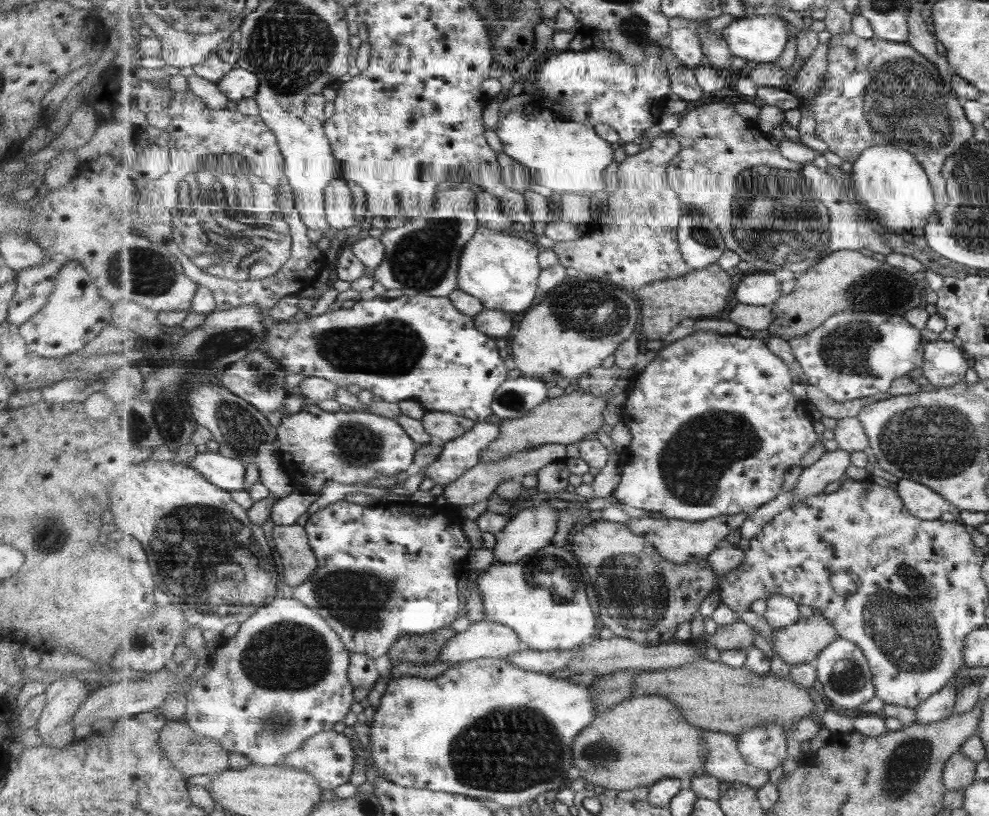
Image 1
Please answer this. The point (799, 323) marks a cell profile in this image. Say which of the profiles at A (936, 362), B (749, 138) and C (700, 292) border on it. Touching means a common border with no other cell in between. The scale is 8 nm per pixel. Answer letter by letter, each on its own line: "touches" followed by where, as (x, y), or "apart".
A: apart
B: touches (826, 257)
C: apart

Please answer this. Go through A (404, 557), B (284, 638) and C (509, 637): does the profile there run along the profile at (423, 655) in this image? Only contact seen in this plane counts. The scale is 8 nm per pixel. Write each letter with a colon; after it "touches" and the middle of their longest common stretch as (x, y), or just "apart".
A: touches (415, 633)
B: apart
C: touches (444, 645)

